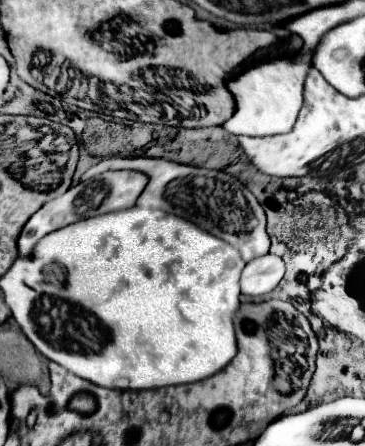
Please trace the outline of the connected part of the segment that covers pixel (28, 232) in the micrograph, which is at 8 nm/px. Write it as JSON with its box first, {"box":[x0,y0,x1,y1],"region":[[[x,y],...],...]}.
{"box":[17,169,149,257],"region":[[[121,169],[121,171],[107,171],[107,173],[101,173],[97,175],[95,179],[91,181],[85,181],[85,183],[79,183],[75,187],[71,187],[67,193],[51,199],[49,203],[45,203],[39,211],[35,211],[31,215],[31,219],[23,225],[19,237],[17,237],[17,257],[25,257],[33,251],[33,247],[37,245],[37,241],[41,237],[45,237],[47,233],[53,233],[65,225],[71,225],[71,223],[77,223],[81,219],[87,219],[87,217],[95,217],[95,215],[101,215],[101,213],[109,213],[109,211],[117,211],[117,209],[129,209],[135,205],[137,197],[141,195],[141,191],[145,189],[149,177],[141,171],[127,171],[127,169]]]}

